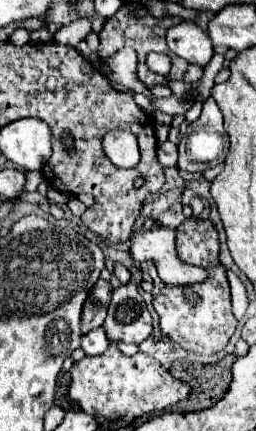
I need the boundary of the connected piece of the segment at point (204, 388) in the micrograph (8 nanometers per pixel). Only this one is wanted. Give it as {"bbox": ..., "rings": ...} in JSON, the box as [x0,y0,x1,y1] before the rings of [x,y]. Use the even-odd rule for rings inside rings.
{"bbox":[170,354,236,412],"rings":[[[226,354],[216,362],[200,362],[192,358],[174,360],[170,366],[170,374],[192,386],[188,400],[178,404],[180,408],[178,412],[204,410],[212,406],[212,400],[220,400],[230,384],[230,376],[232,376],[230,368],[234,360],[236,360],[234,354]]]}

